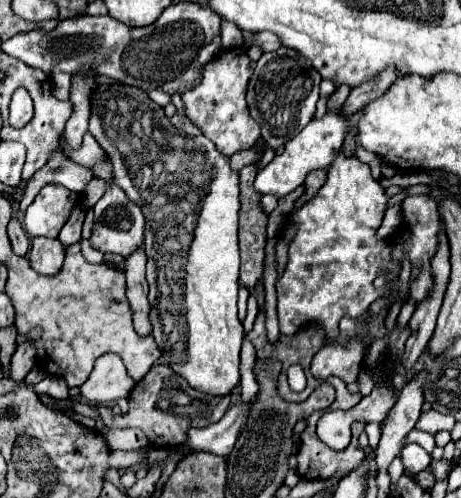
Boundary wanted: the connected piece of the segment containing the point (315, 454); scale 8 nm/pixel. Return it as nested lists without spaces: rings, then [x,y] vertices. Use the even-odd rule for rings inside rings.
[[[314,412],[306,422],[306,430],[300,434],[300,448],[298,448],[298,474],[304,480],[326,480],[334,476],[336,470],[342,470],[342,476],[352,472],[362,460],[364,450],[358,448],[356,440],[360,432],[364,430],[362,422],[352,424],[352,442],[346,450],[332,450],[326,444],[322,444],[316,436],[316,422],[322,416],[322,412]]]

